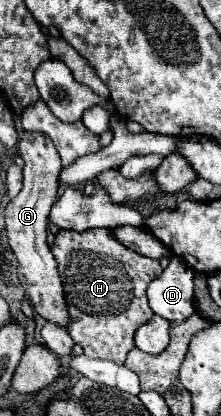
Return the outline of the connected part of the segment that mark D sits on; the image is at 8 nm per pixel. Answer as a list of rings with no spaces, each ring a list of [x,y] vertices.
[[[174,256],[170,266],[150,282],[148,302],[154,314],[178,324],[192,316],[194,310],[194,270],[180,256]]]

